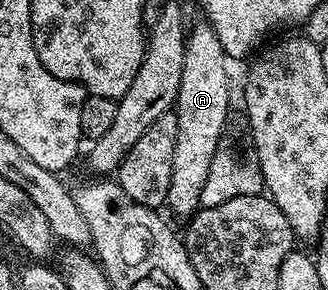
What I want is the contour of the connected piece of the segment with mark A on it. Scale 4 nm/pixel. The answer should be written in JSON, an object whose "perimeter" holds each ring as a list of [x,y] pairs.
{"perimeter":[[[207,23],[196,25],[193,29],[191,26],[184,45],[182,83],[178,83],[174,106],[178,139],[174,147],[170,191],[166,202],[167,208],[172,208],[183,219],[191,218],[201,208],[200,196],[210,172],[210,163],[222,146],[220,136],[228,121],[228,64],[230,58],[212,26]]]}

